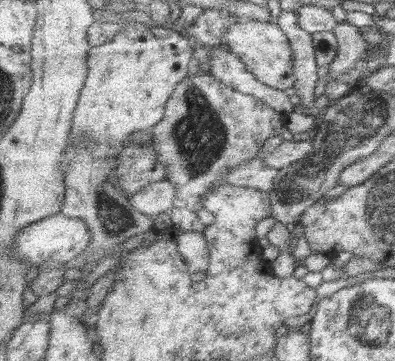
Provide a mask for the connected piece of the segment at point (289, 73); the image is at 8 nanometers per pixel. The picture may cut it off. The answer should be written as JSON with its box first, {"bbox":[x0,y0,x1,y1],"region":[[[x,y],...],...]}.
{"bbox":[226,20,295,90],"region":[[[243,20],[226,30],[226,41],[230,50],[237,55],[261,82],[279,90],[295,88],[294,50],[283,29],[277,24],[265,21]]]}

